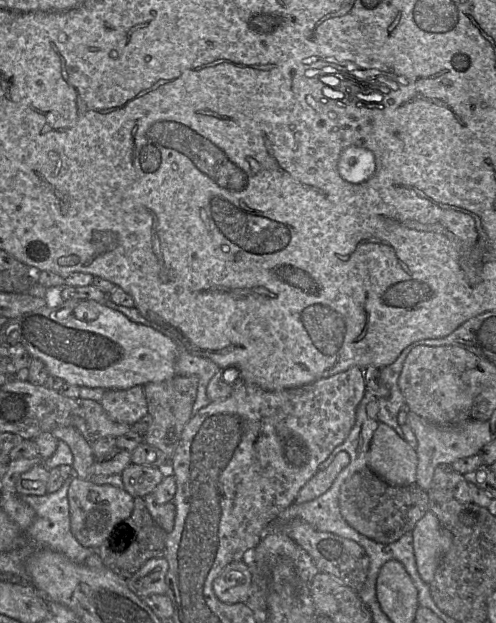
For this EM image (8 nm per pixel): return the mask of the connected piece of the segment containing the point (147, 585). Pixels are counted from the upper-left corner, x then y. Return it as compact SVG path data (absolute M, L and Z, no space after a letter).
M165 557L151 558L125 578L129 589L139 598L152 594L165 595L167 571L168 562Z

